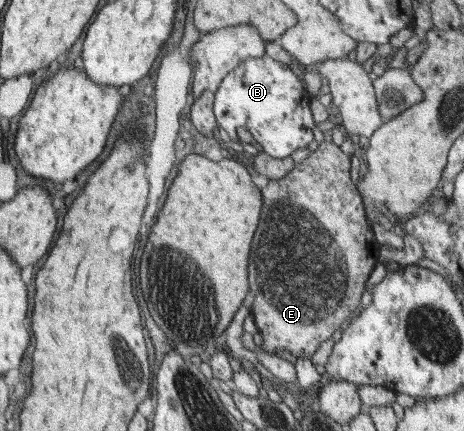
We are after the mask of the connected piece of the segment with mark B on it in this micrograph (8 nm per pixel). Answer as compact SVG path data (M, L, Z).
M265 54L260 57L248 58L241 61L229 75L221 82L214 93L214 115L231 137L231 140L243 145L244 153L253 155L267 153L273 158L285 158L300 148L307 148L313 143L314 130L317 124L313 121L309 102L313 96L303 88L303 81L299 80L290 66L281 64L278 60Z

